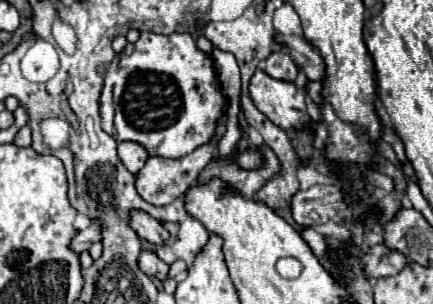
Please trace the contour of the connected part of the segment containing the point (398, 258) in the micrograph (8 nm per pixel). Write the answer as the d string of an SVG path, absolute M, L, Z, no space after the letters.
M385 244L371 246L365 256L361 258L365 264L365 274L371 278L385 278L395 276L407 266L407 256L399 250L391 250Z

